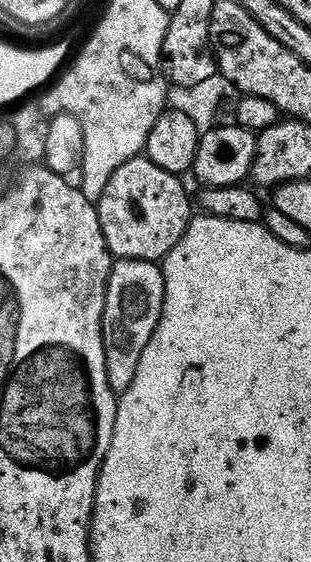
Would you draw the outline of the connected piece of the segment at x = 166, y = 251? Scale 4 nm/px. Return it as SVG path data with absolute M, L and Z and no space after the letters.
M147 158L131 160L112 175L112 179L103 189L104 197L98 200L98 211L104 227L104 237L113 257L122 260L160 262L175 250L180 240L184 239L189 232L189 225L194 220L192 200L188 197L188 192L180 180L183 179L177 173L162 170L162 166L158 166Z

